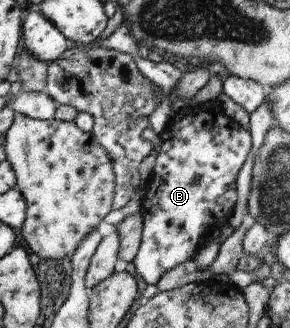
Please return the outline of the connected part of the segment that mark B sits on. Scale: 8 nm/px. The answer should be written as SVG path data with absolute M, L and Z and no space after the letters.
M188 107L185 110L176 112L172 121L170 122L169 130L164 131L160 134L162 138L160 152L154 163L153 175L146 183L142 191L142 201L141 201L141 214L143 215L143 232L141 233L141 244L136 253L136 257L133 261L135 265L135 271L142 276L142 279L148 284L155 285L158 280L166 271L180 265L180 263L192 259L196 255L200 247L206 245L208 242L208 235L212 233L214 229L227 224L227 215L231 214L234 206L236 205L237 200L237 191L236 191L236 180L237 175L239 174L240 169L244 165L246 158L248 157L249 151L252 147L252 136L249 130L246 127L241 127L239 124L234 125L230 119L204 119L196 117L196 107Z

